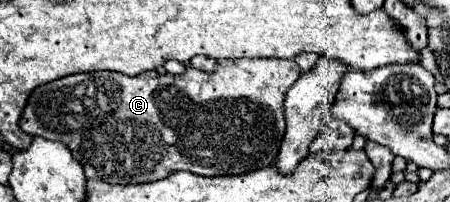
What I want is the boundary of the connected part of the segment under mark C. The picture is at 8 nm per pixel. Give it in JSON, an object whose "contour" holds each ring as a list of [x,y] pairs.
{"contour":[[[222,59],[216,63],[216,69],[212,73],[200,71],[196,67],[186,67],[182,75],[170,75],[170,73],[158,73],[158,71],[146,71],[142,75],[122,75],[122,73],[112,73],[112,71],[94,71],[94,73],[76,73],[76,75],[66,75],[62,79],[50,81],[42,87],[36,87],[26,103],[26,109],[18,121],[20,129],[28,135],[38,135],[50,141],[60,141],[64,143],[72,155],[80,161],[84,167],[84,173],[88,179],[102,179],[106,183],[148,183],[148,181],[158,181],[168,177],[174,171],[190,171],[196,175],[240,175],[248,173],[254,169],[268,167],[276,161],[280,141],[284,137],[284,95],[290,89],[290,85],[300,77],[300,69],[292,59]]]}

